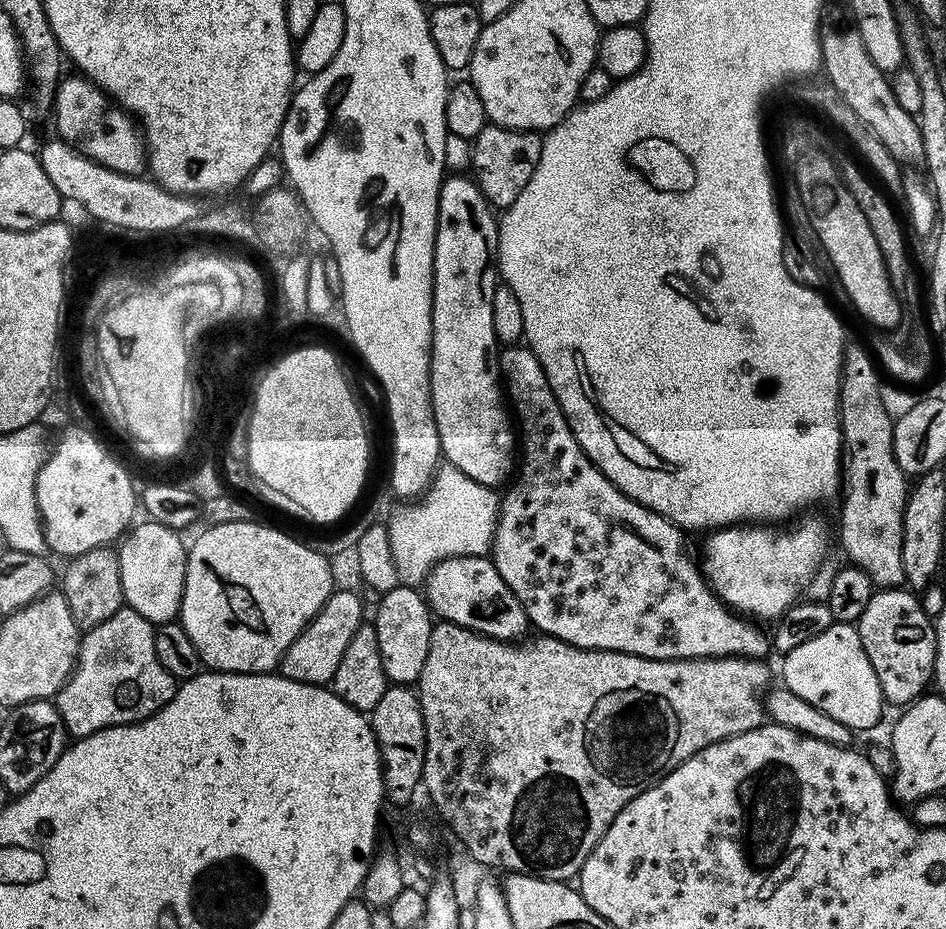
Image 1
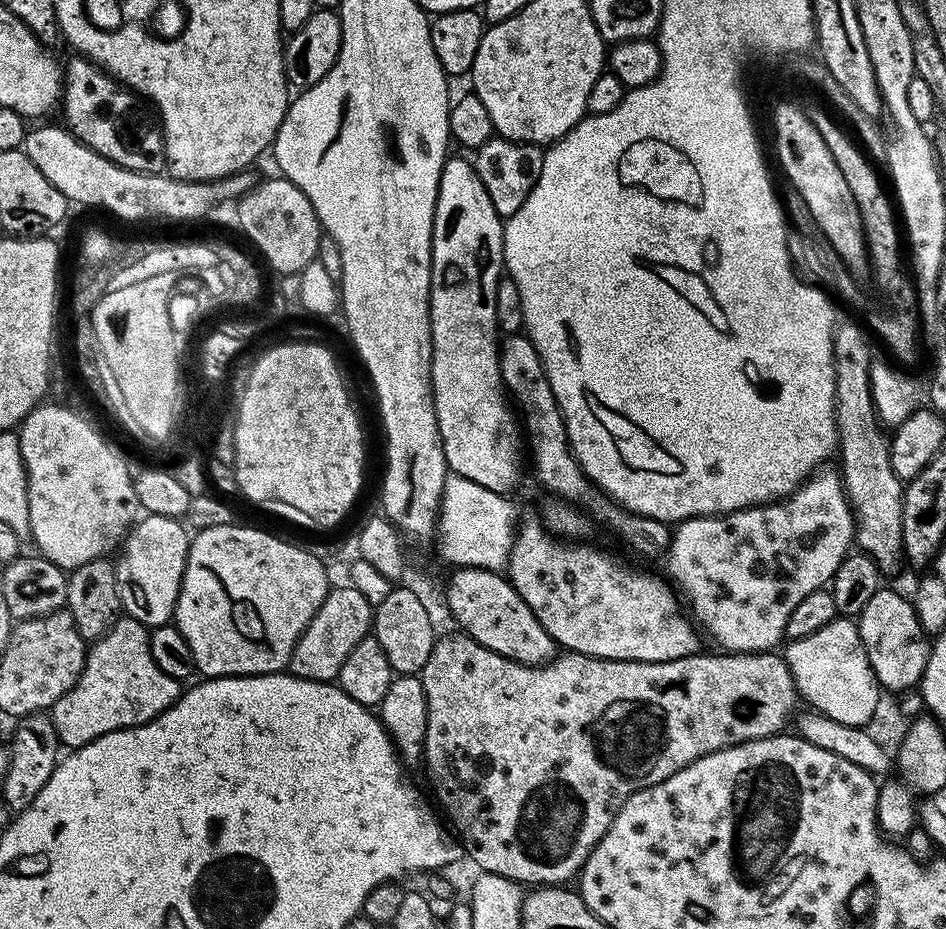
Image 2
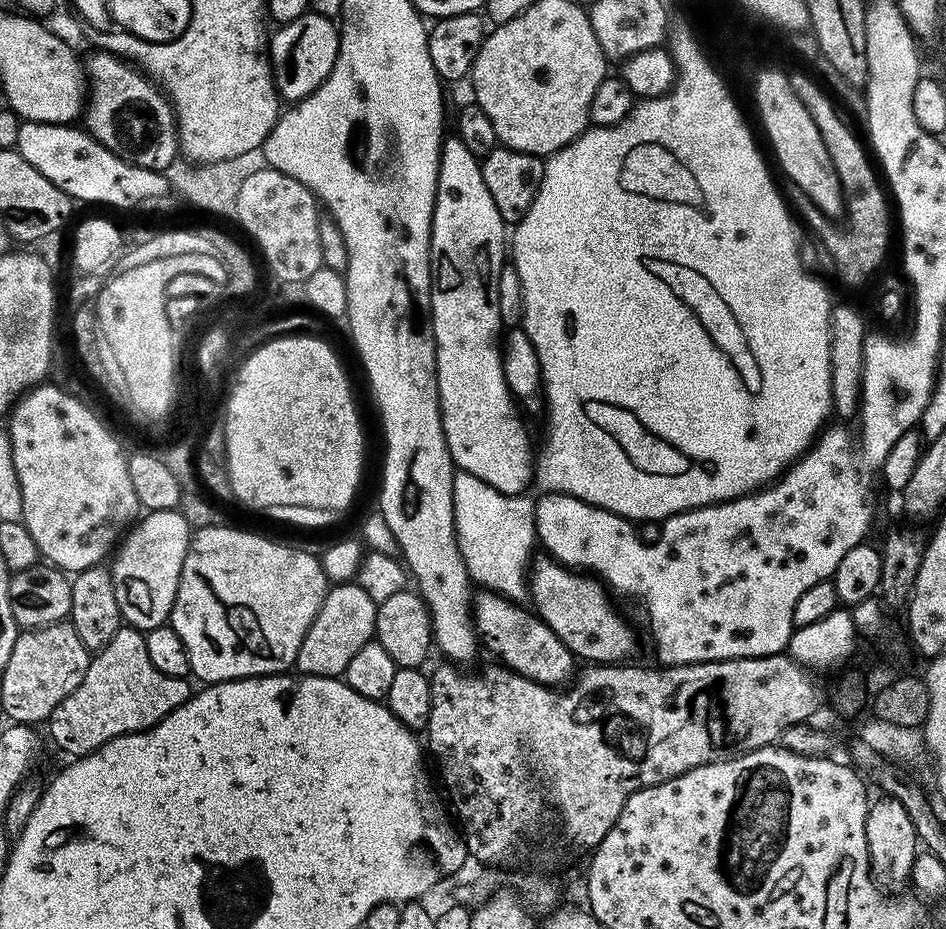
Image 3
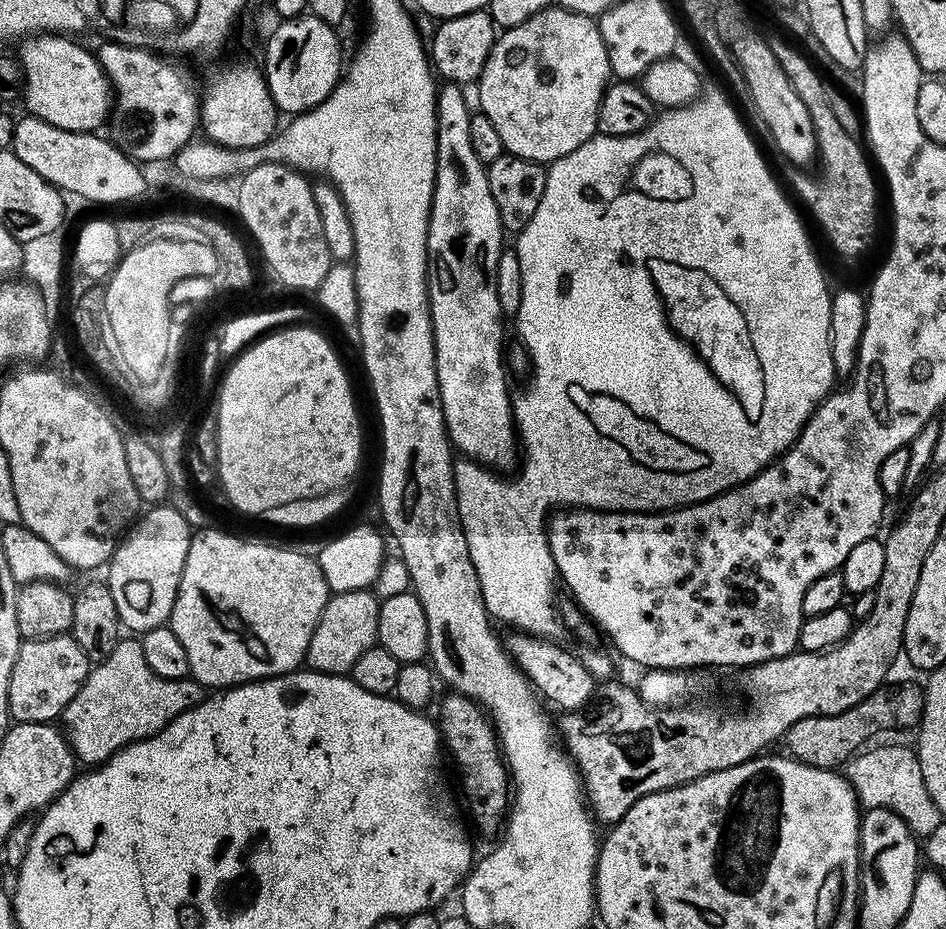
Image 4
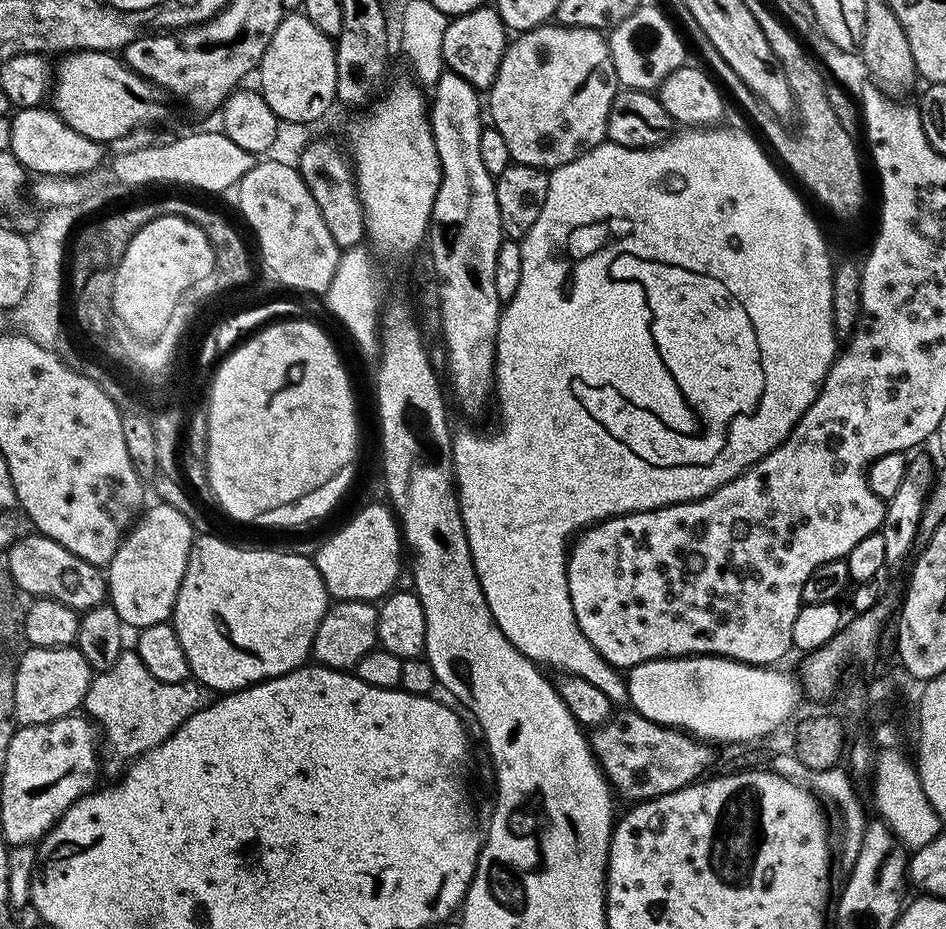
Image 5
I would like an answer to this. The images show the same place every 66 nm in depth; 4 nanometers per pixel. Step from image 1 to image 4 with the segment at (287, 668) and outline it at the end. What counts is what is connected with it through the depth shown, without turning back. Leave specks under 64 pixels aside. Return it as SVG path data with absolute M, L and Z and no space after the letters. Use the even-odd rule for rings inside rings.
M350 590L329 595L326 606L318 618L318 626L314 626L314 634L310 638L306 664L313 672L325 672L331 676L343 676L351 673L354 662L366 654L366 650L377 647L378 641L378 614L380 613L380 600L372 590Z

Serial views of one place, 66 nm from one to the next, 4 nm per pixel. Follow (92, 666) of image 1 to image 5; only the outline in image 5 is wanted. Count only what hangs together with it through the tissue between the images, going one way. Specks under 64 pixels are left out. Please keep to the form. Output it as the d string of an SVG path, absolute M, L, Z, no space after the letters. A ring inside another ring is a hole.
M125 650L118 658L118 662L114 662L114 666L110 666L110 670L93 675L92 685L86 694L82 708L94 721L99 735L102 737L103 759L131 762L138 759L139 756L145 756L150 750L154 750L154 746L166 742L166 738L173 736L178 730L178 726L182 726L182 722L186 722L186 718L198 714L198 710L211 704L213 699L212 689L204 687L199 682L193 682L191 679L183 680L181 684L158 682L158 678L154 678L154 674L150 674L150 670L146 670L146 666L142 666L142 658L138 658L136 651Z

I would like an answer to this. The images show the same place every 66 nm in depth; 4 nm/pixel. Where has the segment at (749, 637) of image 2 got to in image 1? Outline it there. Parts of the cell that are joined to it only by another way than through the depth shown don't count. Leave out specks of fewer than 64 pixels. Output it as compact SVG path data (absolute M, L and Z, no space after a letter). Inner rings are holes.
M816 514L801 515L783 526L772 522L745 522L709 531L708 541L704 544L702 571L716 597L733 612L745 617L755 618L757 621L779 620L786 609L805 595L808 585L827 561L824 559L828 556L828 524L822 517L812 515Z

